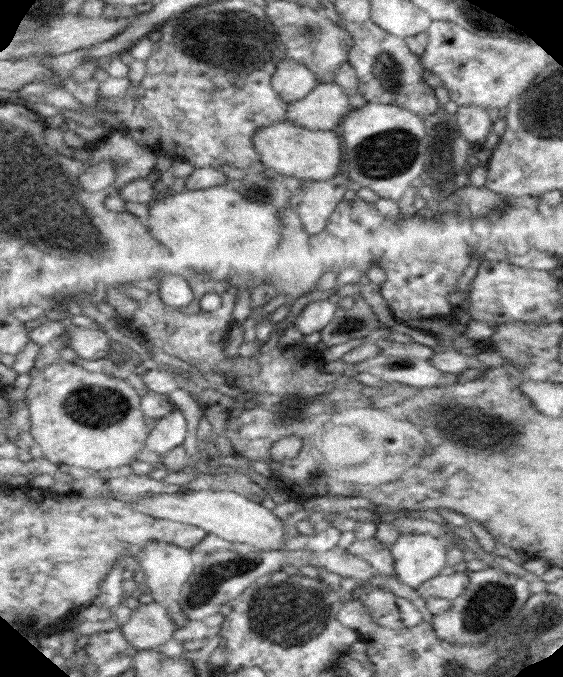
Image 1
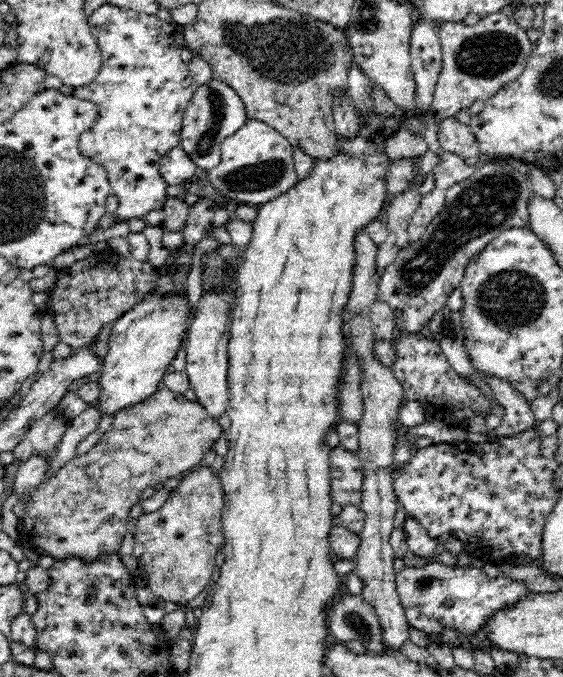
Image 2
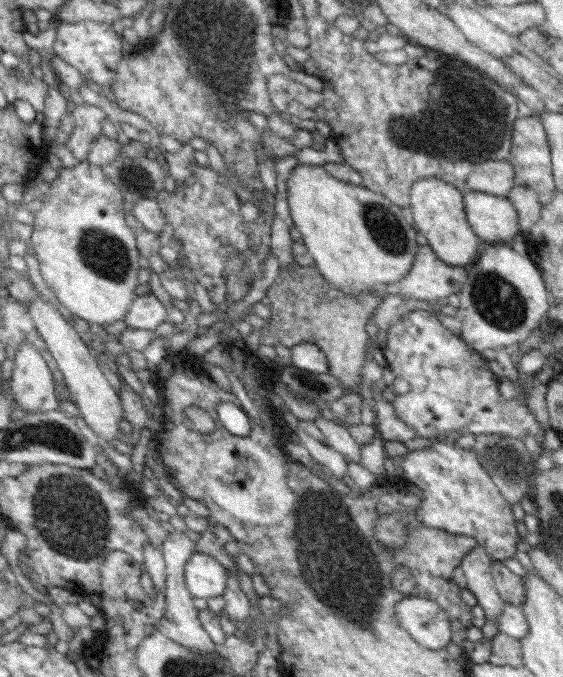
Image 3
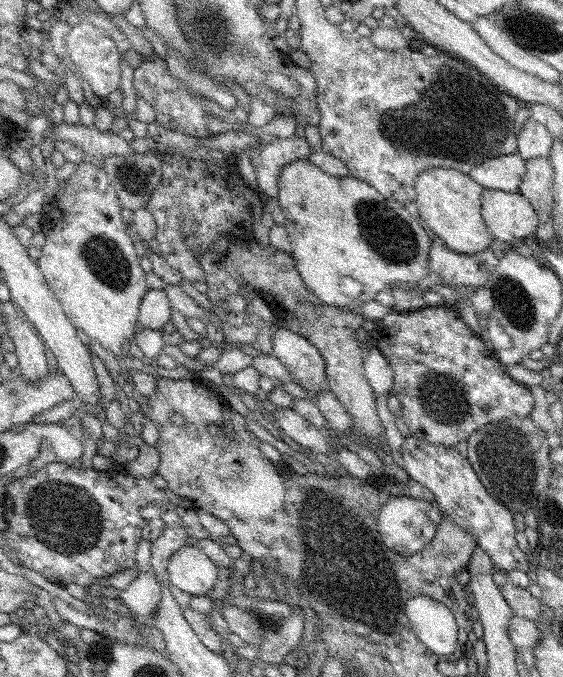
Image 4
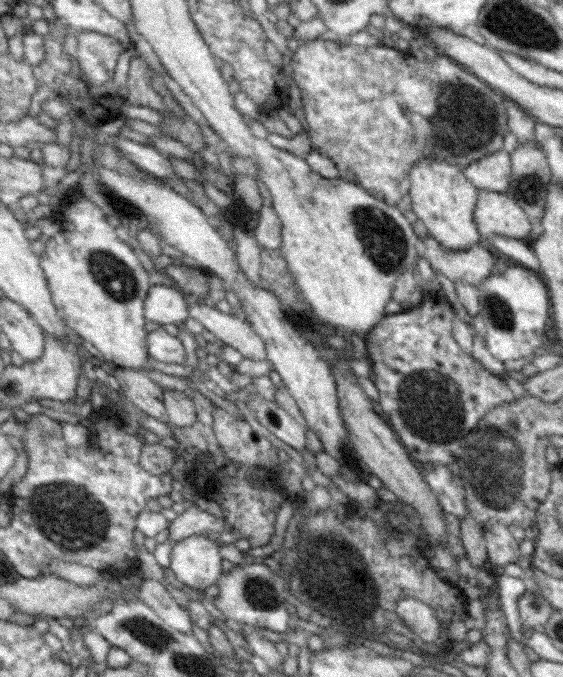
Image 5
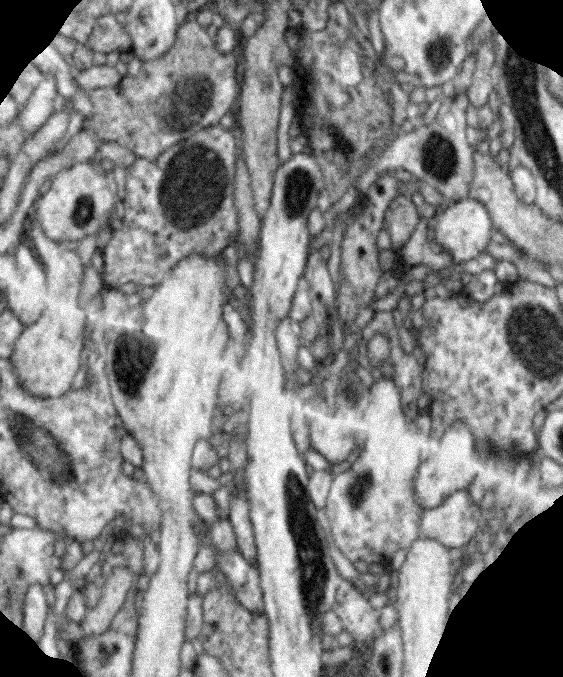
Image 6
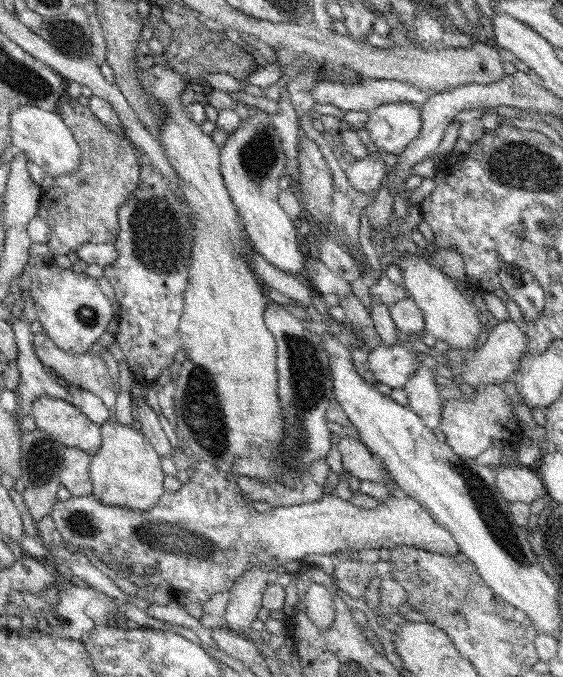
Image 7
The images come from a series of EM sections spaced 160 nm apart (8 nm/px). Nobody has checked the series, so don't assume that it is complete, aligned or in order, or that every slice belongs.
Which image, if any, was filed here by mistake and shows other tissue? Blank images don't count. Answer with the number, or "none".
2

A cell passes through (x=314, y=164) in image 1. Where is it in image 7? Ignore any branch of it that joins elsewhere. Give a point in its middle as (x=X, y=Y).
(x=126, y=473)

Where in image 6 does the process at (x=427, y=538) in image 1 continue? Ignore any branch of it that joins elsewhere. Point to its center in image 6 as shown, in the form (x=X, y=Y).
(x=463, y=229)

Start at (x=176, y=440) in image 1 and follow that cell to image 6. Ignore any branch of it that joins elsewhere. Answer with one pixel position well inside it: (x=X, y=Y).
(x=328, y=432)

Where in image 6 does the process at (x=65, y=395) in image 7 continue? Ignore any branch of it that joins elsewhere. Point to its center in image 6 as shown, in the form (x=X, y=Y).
(x=192, y=85)

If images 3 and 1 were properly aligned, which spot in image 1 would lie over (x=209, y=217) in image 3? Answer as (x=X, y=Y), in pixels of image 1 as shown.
(x=145, y=315)

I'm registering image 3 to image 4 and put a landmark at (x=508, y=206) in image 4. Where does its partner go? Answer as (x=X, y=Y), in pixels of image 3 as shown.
(x=496, y=209)

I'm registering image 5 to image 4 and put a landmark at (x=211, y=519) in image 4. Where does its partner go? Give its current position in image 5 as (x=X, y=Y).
(x=217, y=516)

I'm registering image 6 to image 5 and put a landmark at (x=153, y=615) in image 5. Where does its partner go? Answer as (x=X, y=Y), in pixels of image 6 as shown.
(x=536, y=207)

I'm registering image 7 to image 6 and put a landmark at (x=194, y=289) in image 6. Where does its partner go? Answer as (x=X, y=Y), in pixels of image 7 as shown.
(x=218, y=319)

